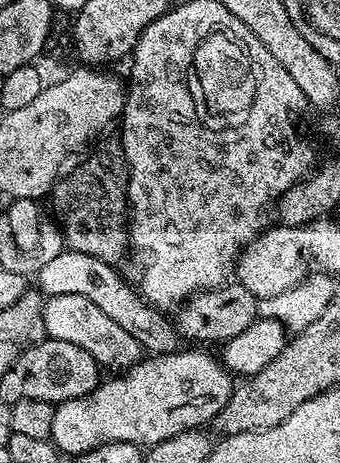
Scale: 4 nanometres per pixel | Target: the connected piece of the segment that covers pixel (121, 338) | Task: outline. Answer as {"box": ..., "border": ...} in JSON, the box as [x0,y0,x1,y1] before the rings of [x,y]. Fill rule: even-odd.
{"box":[44,293,142,373],"border":[[[62,293],[61,295],[47,296],[44,305],[44,334],[49,339],[58,341],[70,341],[70,345],[78,345],[86,349],[88,353],[96,358],[101,368],[110,370],[112,373],[123,373],[128,368],[139,363],[142,358],[140,342],[122,325],[110,321],[94,301],[86,297],[78,297],[78,293]]]}

